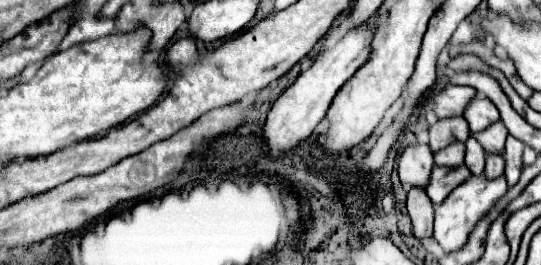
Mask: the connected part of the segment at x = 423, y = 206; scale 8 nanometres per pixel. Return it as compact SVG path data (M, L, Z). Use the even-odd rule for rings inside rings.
M410 188L408 192L408 214L412 218L414 236L416 238L430 238L432 224L434 224L434 204L430 202L424 188Z

